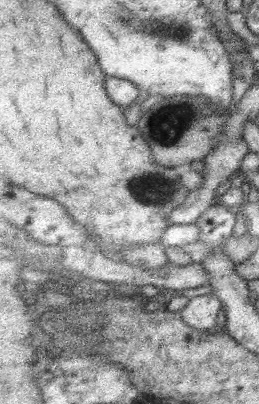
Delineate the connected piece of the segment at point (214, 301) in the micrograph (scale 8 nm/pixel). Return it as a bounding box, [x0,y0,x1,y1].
[182,293,223,331]

